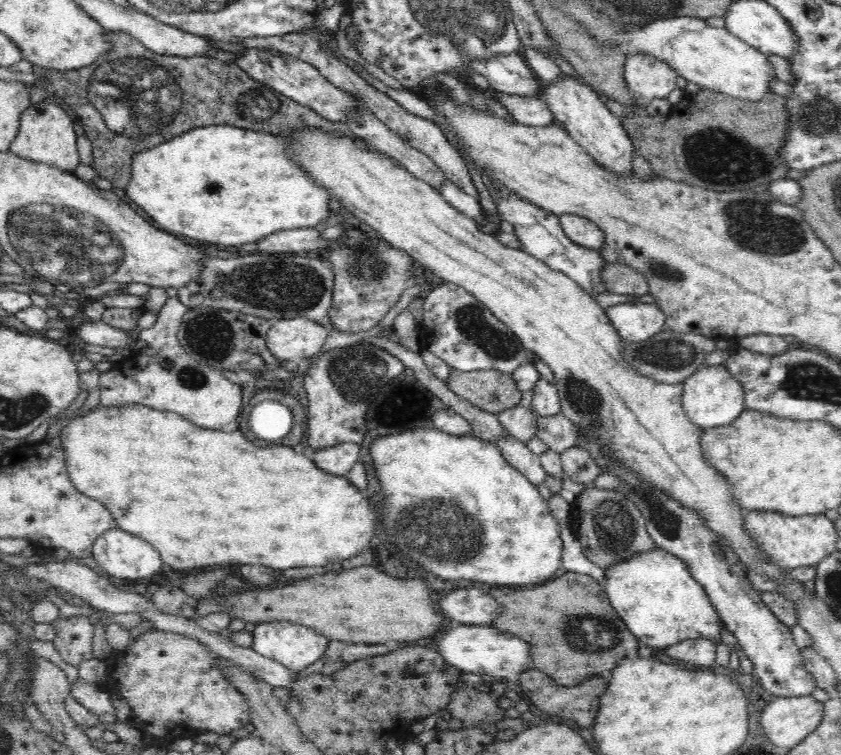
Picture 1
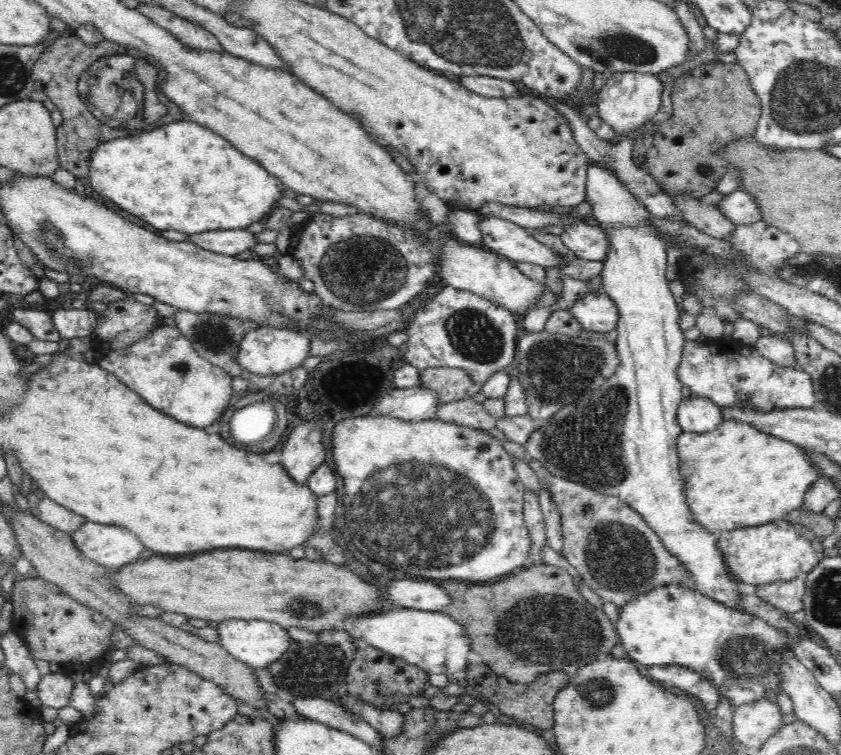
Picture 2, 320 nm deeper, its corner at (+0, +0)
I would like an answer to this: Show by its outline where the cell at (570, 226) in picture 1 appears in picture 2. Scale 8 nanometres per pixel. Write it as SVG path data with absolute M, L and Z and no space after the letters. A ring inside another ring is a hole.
M580 222L564 227L560 237L566 248L569 248L578 258L590 262L606 260L610 241L608 241L608 233L602 227L596 228L591 224Z

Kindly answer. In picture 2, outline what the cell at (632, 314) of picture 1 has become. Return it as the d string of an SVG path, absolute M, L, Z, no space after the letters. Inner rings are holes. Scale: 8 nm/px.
M604 292L590 293L566 310L581 324L585 333L610 332L617 328L617 304Z

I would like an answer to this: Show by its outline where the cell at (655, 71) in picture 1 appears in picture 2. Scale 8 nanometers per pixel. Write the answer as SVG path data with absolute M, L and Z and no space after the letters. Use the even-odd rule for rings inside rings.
M614 72L607 77L605 85L598 92L598 116L609 124L617 135L633 136L656 116L662 91L662 82L652 73Z

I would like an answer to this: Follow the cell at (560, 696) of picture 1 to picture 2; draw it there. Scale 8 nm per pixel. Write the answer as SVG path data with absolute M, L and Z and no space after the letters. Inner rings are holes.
M468 663L466 668L466 684L474 688L480 700L486 704L494 704L500 708L502 714L517 718L526 724L532 724L536 728L548 730L552 728L554 722L553 700L569 681L569 675L562 671L554 671L539 674L532 682L522 684L510 682L496 674L488 665L482 663Z

